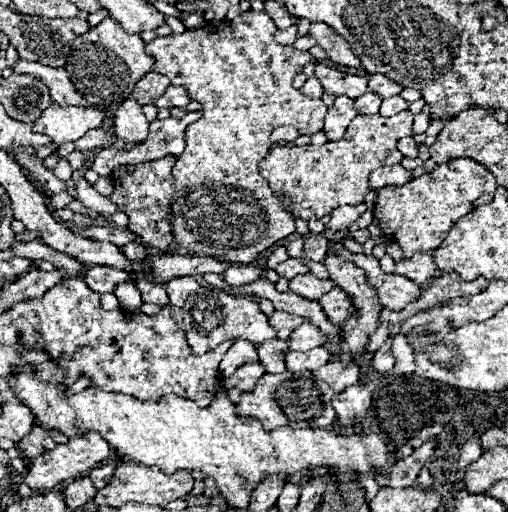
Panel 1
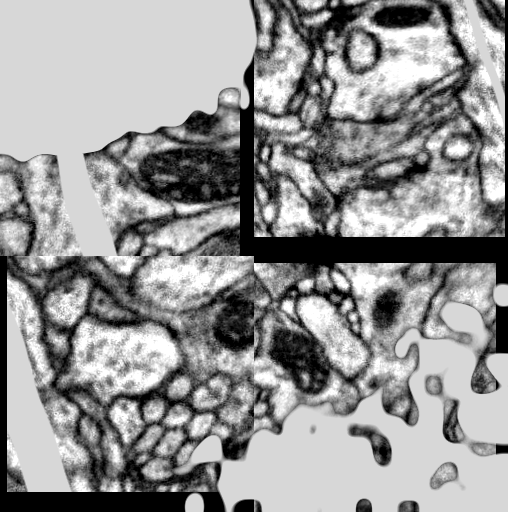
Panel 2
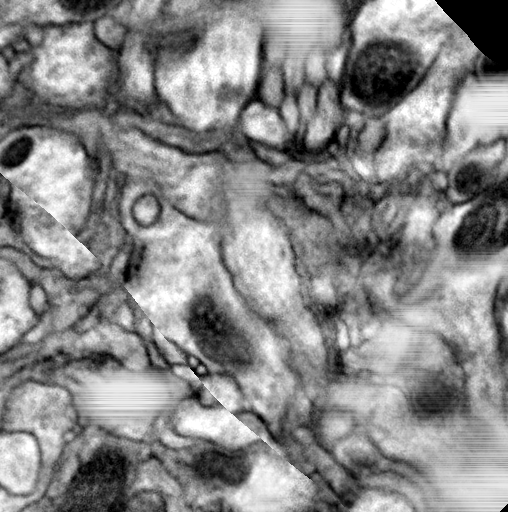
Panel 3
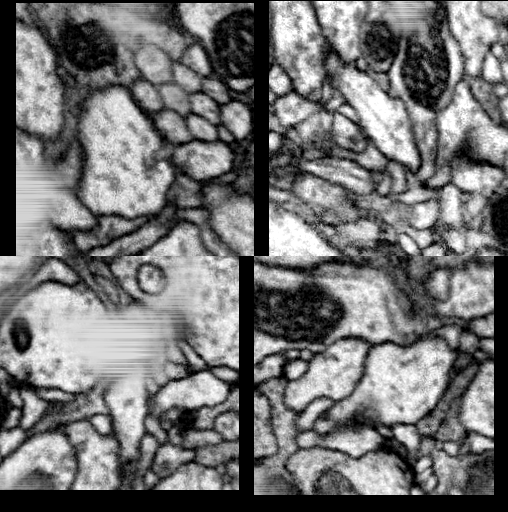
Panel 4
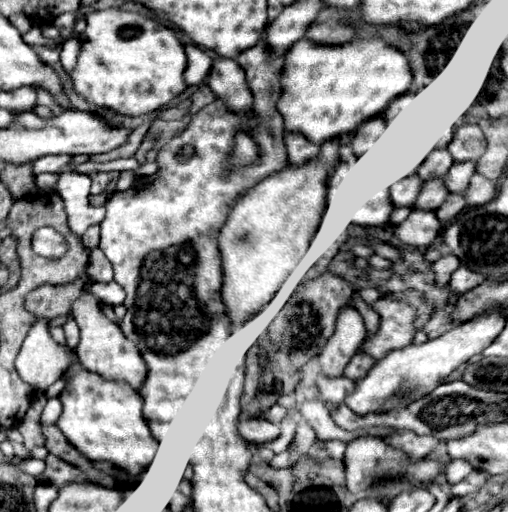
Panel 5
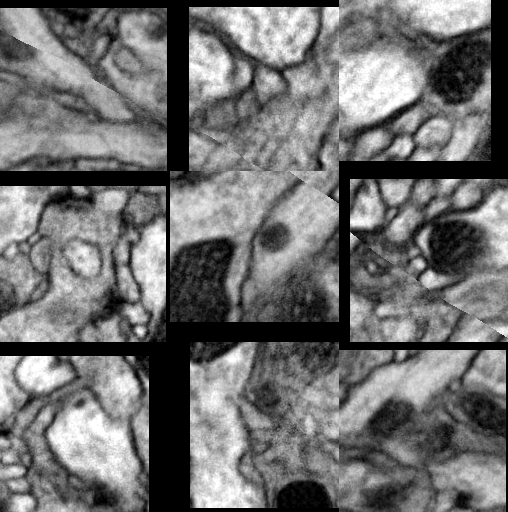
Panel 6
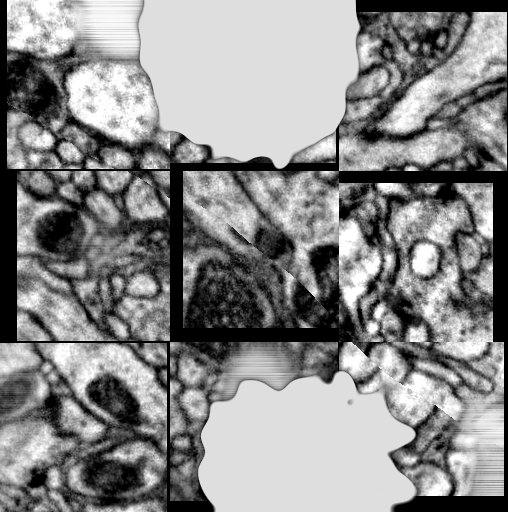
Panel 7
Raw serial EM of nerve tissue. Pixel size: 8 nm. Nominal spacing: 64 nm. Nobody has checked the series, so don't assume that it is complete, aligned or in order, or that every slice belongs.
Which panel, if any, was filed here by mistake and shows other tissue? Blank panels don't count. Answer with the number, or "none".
1

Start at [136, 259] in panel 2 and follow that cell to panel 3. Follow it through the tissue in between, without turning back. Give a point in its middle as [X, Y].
[148, 0]

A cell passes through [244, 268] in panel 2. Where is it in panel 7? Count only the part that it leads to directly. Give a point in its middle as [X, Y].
[30, 13]

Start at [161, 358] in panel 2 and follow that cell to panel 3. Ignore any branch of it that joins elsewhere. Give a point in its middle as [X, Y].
[208, 86]

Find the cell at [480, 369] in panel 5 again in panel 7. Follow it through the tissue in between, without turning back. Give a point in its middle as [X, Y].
[4, 400]

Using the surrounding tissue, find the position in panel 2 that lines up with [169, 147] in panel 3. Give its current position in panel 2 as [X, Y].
[49, 367]

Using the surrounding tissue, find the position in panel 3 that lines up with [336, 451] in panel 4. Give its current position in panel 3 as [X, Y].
[178, 484]

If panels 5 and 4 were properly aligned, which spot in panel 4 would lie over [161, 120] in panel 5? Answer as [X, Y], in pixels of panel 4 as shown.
[114, 301]

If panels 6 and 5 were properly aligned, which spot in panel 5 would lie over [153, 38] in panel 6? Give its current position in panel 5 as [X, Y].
[126, 37]

